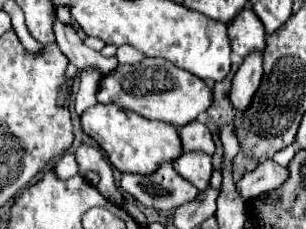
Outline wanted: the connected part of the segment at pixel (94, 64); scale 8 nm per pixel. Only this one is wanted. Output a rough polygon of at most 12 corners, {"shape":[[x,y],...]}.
{"shape":[[55,20],[57,46],[79,72],[107,76],[119,64],[85,46],[73,26]]}

